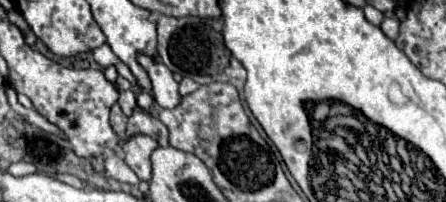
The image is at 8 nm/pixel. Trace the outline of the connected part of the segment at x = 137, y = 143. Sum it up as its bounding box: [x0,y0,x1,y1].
[122,134,158,182]

